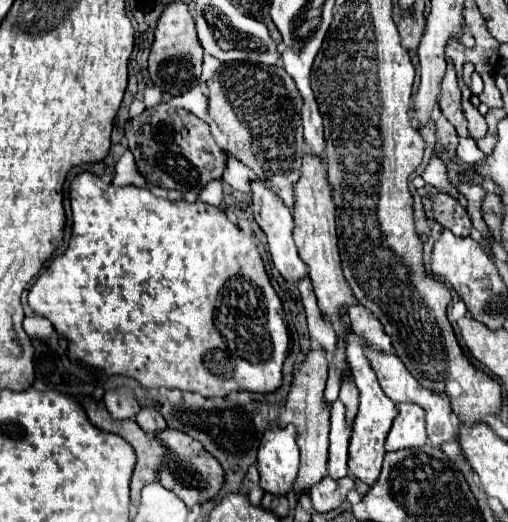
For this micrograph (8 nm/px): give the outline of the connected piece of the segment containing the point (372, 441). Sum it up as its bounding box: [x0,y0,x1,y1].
[344,331,398,485]

